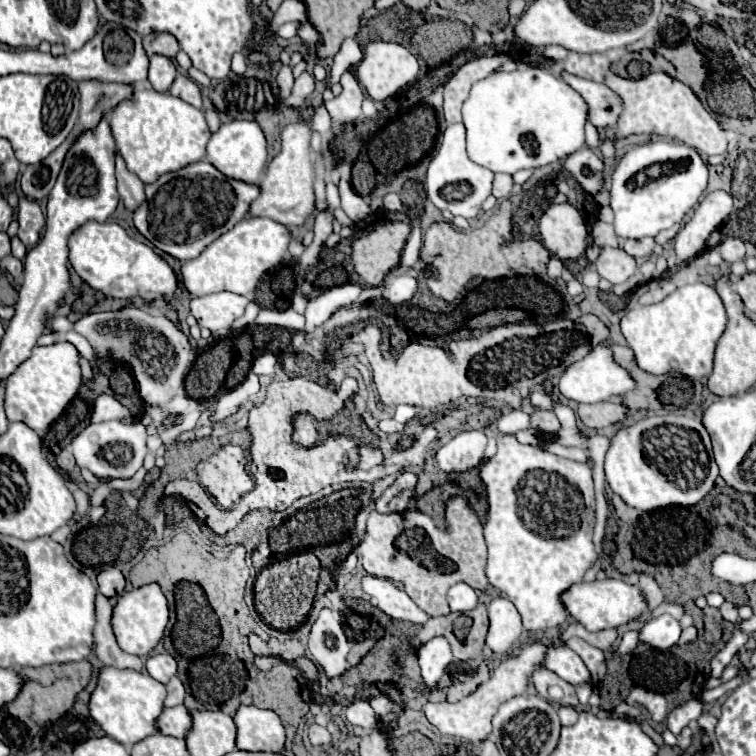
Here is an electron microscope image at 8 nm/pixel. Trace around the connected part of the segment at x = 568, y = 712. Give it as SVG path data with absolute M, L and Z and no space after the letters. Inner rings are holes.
M560 707L560 709L558 709L558 715L560 715L560 721L562 721L564 727L574 725L574 721L578 719L578 713L576 713L574 707Z

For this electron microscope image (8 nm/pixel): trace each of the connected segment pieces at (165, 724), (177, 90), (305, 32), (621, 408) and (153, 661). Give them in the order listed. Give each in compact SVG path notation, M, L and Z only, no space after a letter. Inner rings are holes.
M178 705L172 709L164 709L158 719L158 729L162 735L170 737L186 737L192 729L192 713L186 705Z
M178 75L170 87L170 95L180 97L182 101L194 105L194 107L202 107L202 97L200 97L200 87L186 75Z
M302 23L302 27L300 27L300 31L298 31L298 35L308 43L308 45L320 45L322 43L322 37L320 37L320 33L310 25L310 23Z
M602 401L596 405L580 405L578 417L590 429L604 429L628 417L628 407L614 401Z
M170 653L148 657L146 669L160 683L168 683L172 677L178 675L178 663L176 663L176 659Z

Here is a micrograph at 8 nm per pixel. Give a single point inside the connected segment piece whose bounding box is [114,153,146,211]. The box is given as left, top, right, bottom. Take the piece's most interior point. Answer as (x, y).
(131, 190)

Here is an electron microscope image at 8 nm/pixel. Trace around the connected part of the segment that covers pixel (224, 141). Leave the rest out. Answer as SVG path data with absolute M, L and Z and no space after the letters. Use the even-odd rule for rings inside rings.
M234 119L230 123L222 123L220 129L210 137L208 141L208 155L206 159L226 177L234 177L238 181L250 181L258 183L260 175L264 171L268 153L266 153L266 139L256 121L246 121L246 119Z

